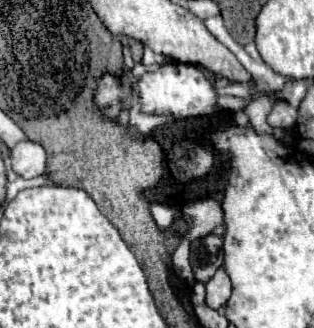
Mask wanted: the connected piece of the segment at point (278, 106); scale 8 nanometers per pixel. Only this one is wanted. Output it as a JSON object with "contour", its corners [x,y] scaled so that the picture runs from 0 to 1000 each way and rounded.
{"contour":[[[882,305],[869,341],[857,348],[857,378],[869,390],[933,390],[939,372],[946,372],[946,335],[927,317]]]}

